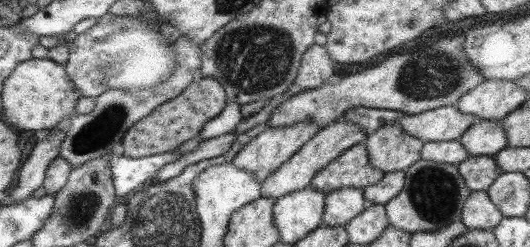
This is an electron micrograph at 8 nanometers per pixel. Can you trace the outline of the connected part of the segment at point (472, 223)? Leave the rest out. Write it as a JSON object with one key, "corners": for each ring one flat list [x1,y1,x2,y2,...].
{"corners":[[485,191,471,192,461,209,460,222,467,230,492,230,502,219,502,214,490,202]]}

